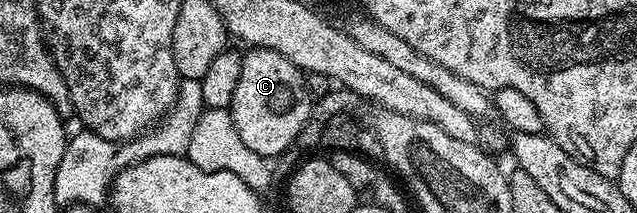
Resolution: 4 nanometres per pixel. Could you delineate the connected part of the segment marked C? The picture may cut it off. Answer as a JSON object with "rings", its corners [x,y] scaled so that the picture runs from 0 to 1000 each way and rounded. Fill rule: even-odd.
{"rings":[[[394,225],[381,263],[377,390],[370,390],[370,446],[364,465],[359,526],[385,685],[411,737],[429,746],[435,718],[446,714],[473,634],[474,601],[488,563],[490,460],[487,465],[487,437],[480,423],[479,371],[482,376],[476,329],[468,324],[452,277],[446,277],[446,258],[425,230]]]}

